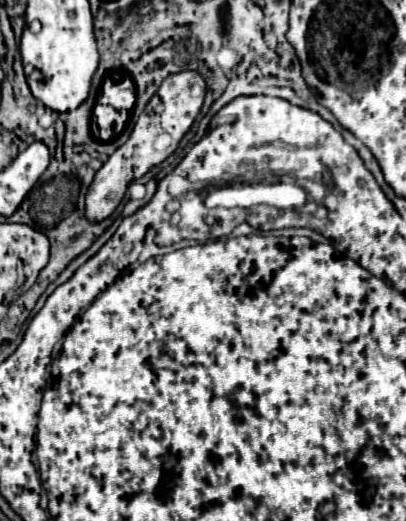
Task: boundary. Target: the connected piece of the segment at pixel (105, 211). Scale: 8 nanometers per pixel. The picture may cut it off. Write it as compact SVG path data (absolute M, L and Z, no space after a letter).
M192 70L172 74L162 82L158 92L152 96L152 100L144 108L144 112L140 114L126 144L122 144L104 162L104 166L96 172L96 176L88 188L86 218L92 224L106 220L116 210L116 206L124 198L124 192L132 180L144 176L152 166L166 160L178 148L178 142L188 132L188 128L192 126L194 118L198 116L198 112L202 108L204 94L206 94L206 82L198 72L192 72Z

